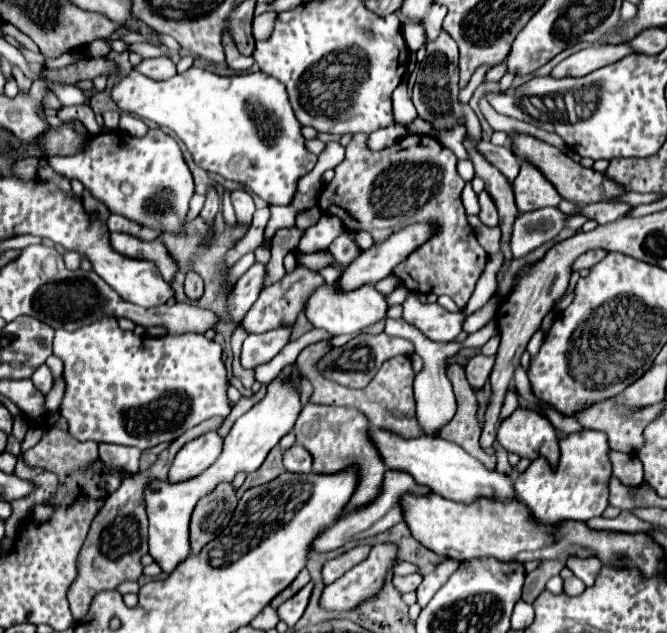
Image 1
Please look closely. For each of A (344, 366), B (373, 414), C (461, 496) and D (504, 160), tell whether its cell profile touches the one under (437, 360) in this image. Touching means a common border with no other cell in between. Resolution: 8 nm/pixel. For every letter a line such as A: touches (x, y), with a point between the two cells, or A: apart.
A: touches (401, 337)
B: touches (415, 405)
C: touches (429, 436)
D: apart

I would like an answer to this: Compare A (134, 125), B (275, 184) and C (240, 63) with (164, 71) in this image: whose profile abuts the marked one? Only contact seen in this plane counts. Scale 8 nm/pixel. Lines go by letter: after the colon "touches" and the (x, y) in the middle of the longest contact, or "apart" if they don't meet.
A: apart
B: touches (153, 78)
C: apart

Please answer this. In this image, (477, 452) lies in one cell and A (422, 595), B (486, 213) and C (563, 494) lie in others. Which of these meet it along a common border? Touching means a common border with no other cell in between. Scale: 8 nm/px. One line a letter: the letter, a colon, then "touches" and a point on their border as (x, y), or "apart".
A: apart
B: apart
C: apart

